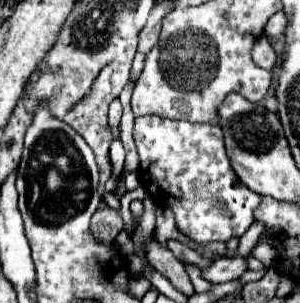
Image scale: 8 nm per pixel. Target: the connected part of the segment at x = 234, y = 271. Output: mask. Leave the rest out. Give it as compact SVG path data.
M242 256L236 258L216 258L208 268L202 268L202 278L208 280L210 284L218 284L218 282L230 282L236 280L236 276L240 276L240 272L244 272L246 260Z

